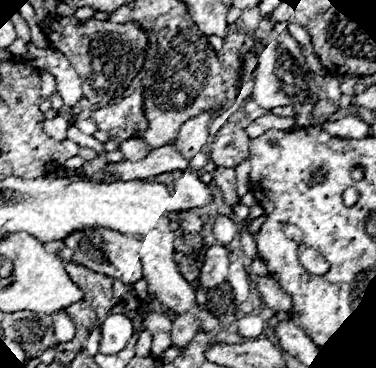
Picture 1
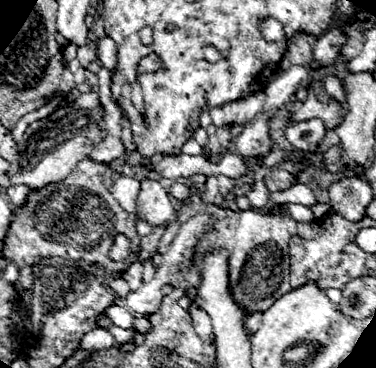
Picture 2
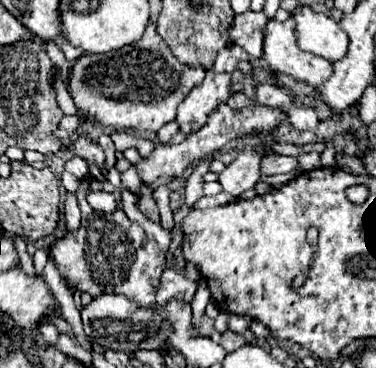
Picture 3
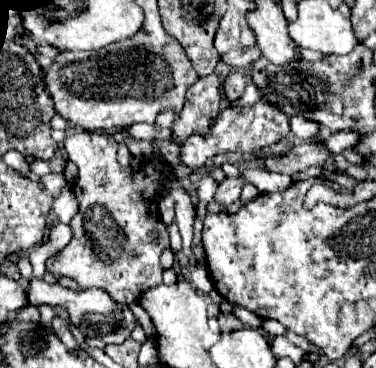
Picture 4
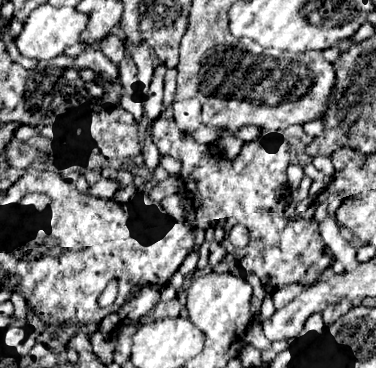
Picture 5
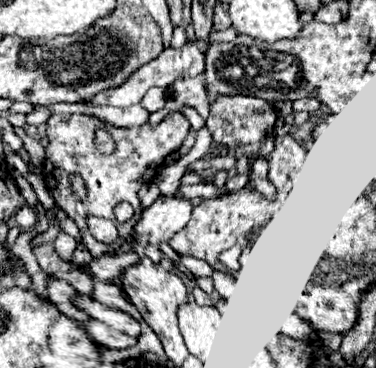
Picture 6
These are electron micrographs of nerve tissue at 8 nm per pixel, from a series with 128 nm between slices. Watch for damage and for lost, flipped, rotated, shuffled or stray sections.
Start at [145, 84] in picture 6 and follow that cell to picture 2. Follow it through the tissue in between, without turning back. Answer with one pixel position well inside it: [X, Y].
[349, 197]

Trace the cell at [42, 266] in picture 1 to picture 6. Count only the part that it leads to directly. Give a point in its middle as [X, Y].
[15, 1]

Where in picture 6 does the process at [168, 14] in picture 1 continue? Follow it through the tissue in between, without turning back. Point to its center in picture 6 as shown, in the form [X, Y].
[114, 178]

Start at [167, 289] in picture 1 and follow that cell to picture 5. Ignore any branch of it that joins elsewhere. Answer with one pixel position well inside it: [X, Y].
[238, 83]

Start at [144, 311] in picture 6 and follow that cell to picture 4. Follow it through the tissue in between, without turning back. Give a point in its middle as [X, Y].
[178, 312]

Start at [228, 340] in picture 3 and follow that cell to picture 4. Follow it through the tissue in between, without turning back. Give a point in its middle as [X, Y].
[228, 323]

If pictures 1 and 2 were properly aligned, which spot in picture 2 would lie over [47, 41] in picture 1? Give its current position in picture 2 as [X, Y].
[66, 349]

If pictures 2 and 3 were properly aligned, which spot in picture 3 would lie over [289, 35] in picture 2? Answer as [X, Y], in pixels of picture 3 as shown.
[368, 173]

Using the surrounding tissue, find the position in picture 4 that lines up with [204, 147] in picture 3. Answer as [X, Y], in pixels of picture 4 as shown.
[208, 145]

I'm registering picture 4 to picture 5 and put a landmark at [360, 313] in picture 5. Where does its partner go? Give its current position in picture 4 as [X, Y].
[32, 316]

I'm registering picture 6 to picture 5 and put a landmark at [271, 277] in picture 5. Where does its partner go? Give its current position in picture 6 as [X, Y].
[105, 269]

